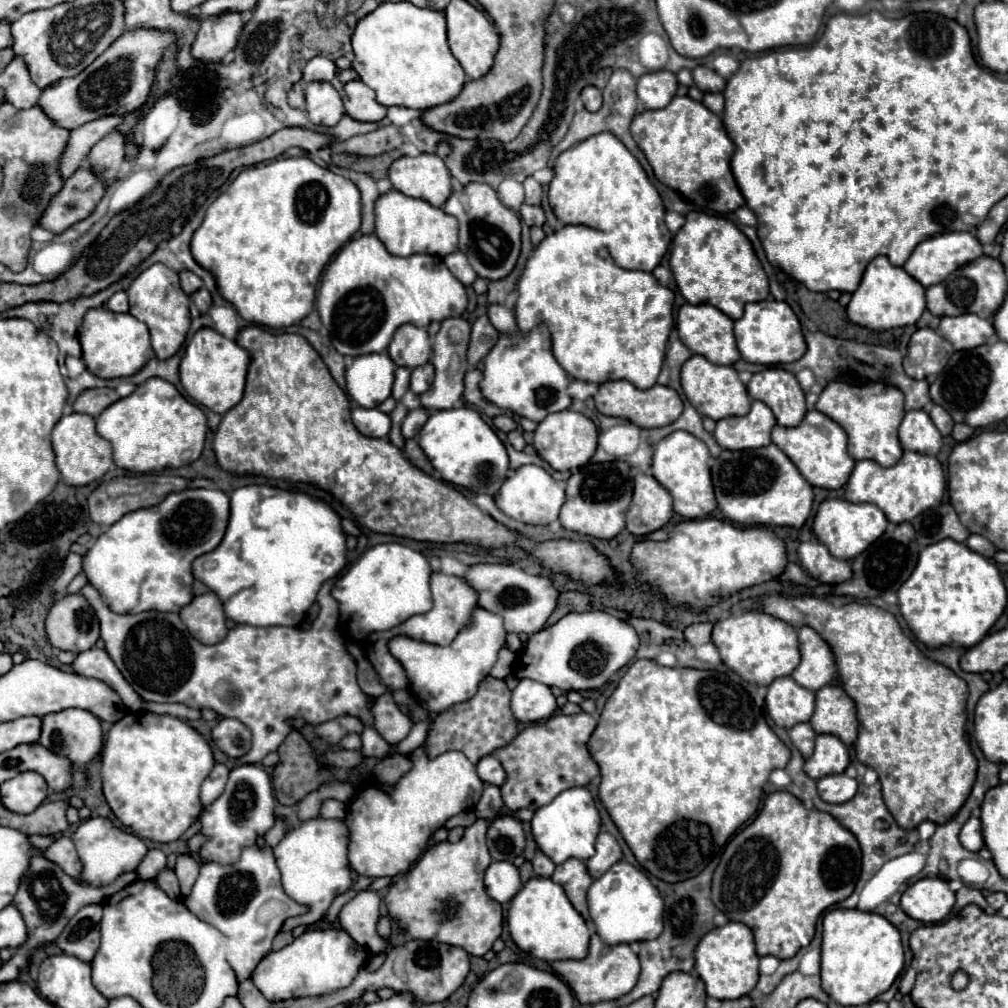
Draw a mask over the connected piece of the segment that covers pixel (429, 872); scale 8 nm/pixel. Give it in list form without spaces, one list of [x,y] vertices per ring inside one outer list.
[[[476,819],[474,825],[466,827],[462,839],[458,843],[442,841],[428,847],[420,859],[412,865],[412,869],[400,875],[388,889],[384,903],[392,919],[398,921],[400,929],[404,929],[412,939],[422,941],[438,941],[452,947],[462,947],[468,955],[484,955],[492,949],[492,943],[502,933],[502,907],[500,903],[488,897],[484,887],[484,871],[492,863],[492,857],[486,847],[486,829],[488,823],[484,819]]]

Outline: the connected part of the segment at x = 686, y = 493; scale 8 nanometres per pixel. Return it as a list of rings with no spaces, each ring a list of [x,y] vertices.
[[[684,431],[670,433],[654,447],[652,475],[672,495],[674,513],[678,513],[684,519],[704,519],[708,513],[716,509],[708,461],[710,461],[708,447],[700,439]]]

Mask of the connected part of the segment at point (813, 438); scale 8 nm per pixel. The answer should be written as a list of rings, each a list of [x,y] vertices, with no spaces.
[[[816,409],[808,411],[804,421],[798,427],[776,425],[772,429],[772,443],[776,443],[788,455],[788,459],[800,469],[802,477],[810,485],[822,487],[822,489],[840,489],[848,481],[856,463],[848,455],[844,429]]]

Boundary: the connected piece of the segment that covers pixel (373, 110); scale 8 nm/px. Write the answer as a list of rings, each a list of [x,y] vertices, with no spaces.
[[[350,81],[344,85],[346,113],[356,121],[382,121],[386,107],[376,101],[376,93],[362,81]]]

